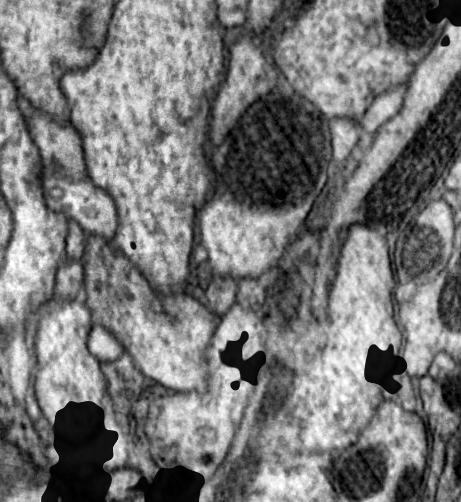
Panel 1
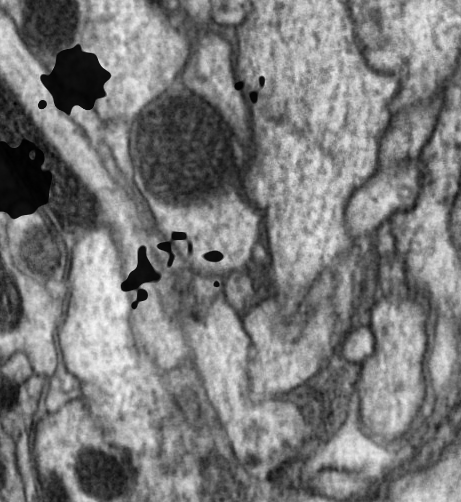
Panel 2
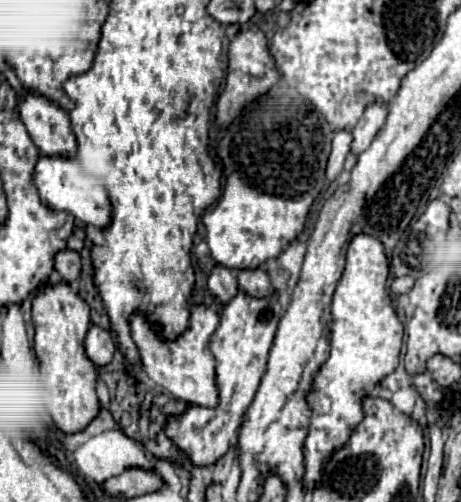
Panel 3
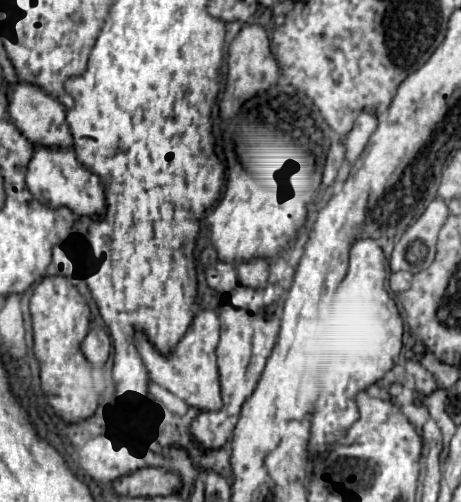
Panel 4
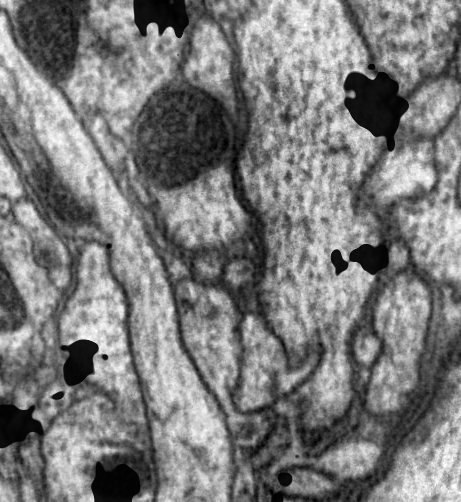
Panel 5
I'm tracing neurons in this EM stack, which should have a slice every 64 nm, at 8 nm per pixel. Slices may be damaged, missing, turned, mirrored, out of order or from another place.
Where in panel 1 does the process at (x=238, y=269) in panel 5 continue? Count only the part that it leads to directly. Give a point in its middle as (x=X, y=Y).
(x=221, y=294)

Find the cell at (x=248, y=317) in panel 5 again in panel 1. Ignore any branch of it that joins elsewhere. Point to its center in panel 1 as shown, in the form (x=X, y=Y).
(x=166, y=335)

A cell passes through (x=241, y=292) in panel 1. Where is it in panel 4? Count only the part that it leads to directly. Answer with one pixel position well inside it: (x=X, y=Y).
(x=254, y=274)

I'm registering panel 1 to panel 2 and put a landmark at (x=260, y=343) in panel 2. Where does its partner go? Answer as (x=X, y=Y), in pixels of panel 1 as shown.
(x=200, y=343)

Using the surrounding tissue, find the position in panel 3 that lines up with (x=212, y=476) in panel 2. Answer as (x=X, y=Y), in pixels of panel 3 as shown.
(x=248, y=476)

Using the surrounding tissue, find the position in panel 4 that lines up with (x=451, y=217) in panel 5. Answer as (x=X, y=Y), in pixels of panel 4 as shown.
(x=9, y=217)

